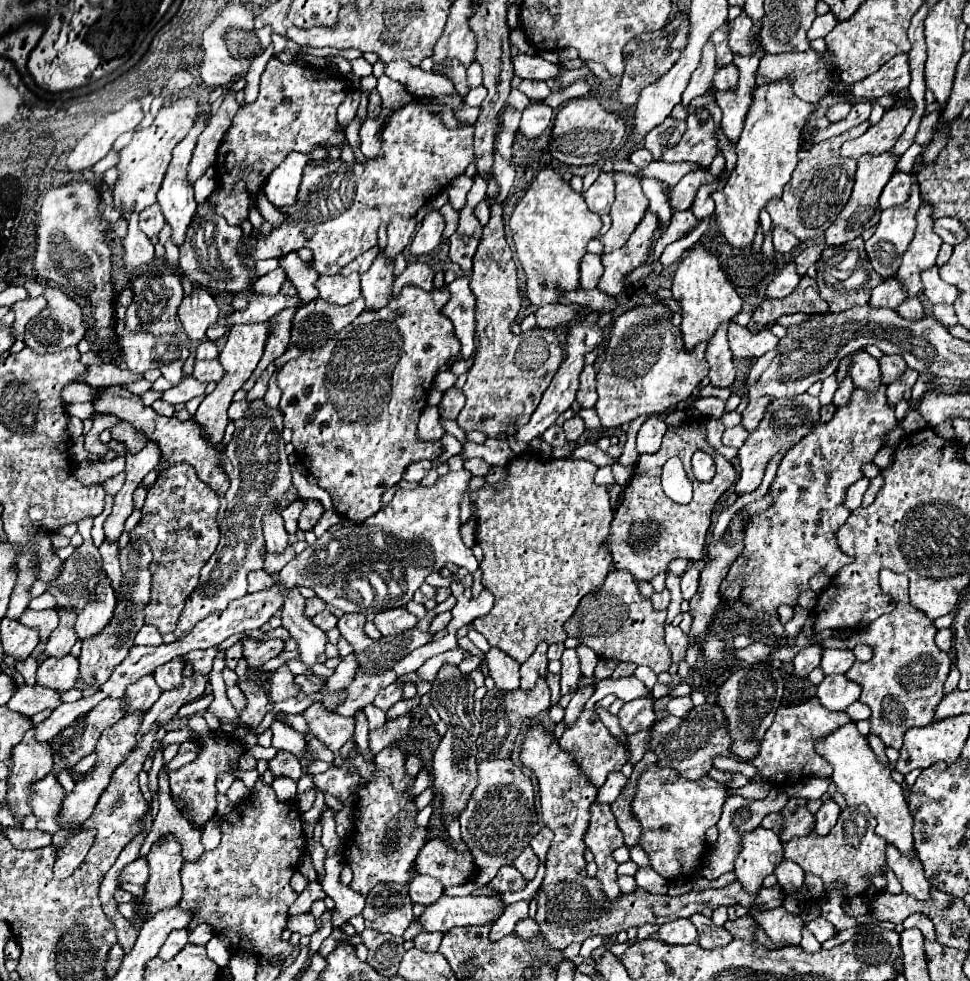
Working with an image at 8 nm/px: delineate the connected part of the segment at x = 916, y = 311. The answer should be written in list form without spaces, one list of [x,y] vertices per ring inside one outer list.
[[[909,297],[909,299],[905,299],[899,307],[897,307],[897,313],[901,315],[901,317],[905,317],[905,319],[923,319],[923,305],[921,305],[921,301],[917,299],[917,297]]]

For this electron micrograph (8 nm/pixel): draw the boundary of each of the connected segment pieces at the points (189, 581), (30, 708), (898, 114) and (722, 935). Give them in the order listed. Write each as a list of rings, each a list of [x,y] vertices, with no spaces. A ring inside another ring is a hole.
[[[187,463],[171,465],[159,475],[147,493],[141,523],[131,531],[131,539],[147,539],[153,551],[153,587],[151,601],[145,607],[145,623],[155,625],[161,635],[175,631],[183,603],[199,583],[201,567],[215,553],[219,543],[217,513],[219,499],[215,491],[211,491],[211,487],[207,487]]]
[[[21,685],[13,693],[13,697],[7,701],[7,707],[11,711],[17,711],[25,717],[33,717],[35,713],[43,709],[55,709],[59,707],[59,693],[51,691],[49,687],[39,685]]]
[[[905,105],[887,109],[885,115],[881,117],[881,121],[877,125],[871,125],[867,129],[867,133],[863,133],[861,137],[857,137],[853,141],[843,143],[841,157],[859,159],[865,153],[879,155],[879,153],[891,151],[891,147],[895,145],[895,141],[899,139],[903,129],[907,127],[909,119],[911,119],[911,109]]]
[[[701,913],[693,914],[690,920],[697,927],[699,947],[703,947],[703,949],[725,947],[733,941],[733,937],[727,929],[717,927],[711,919],[705,919]]]

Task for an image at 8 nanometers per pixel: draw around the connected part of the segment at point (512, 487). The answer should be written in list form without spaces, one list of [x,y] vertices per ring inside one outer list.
[[[519,455],[519,457],[511,459],[511,463],[507,465],[507,477],[505,477],[505,485],[503,485],[501,491],[495,491],[493,485],[489,485],[489,483],[471,491],[471,509],[473,509],[473,513],[477,517],[477,525],[479,525],[477,527],[477,543],[481,545],[483,553],[485,553],[485,557],[481,561],[481,569],[483,569],[481,583],[495,597],[493,609],[485,617],[475,619],[473,627],[489,641],[491,647],[503,649],[507,655],[511,655],[519,663],[523,663],[535,651],[539,641],[545,641],[545,643],[565,641],[567,635],[563,631],[563,623],[577,609],[577,603],[581,601],[581,597],[599,589],[603,585],[603,579],[611,571],[611,551],[607,547],[607,535],[609,535],[609,525],[611,525],[611,519],[613,519],[613,509],[609,505],[607,487],[605,485],[595,485],[595,481],[593,481],[597,469],[599,469],[597,465],[593,465],[591,461],[585,461],[585,459],[543,459],[539,455]]]

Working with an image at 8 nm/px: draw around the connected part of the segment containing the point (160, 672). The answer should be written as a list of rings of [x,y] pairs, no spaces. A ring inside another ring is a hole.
[[[171,659],[169,663],[155,669],[153,677],[155,677],[157,685],[161,687],[161,691],[169,691],[169,689],[181,685],[181,681],[183,681],[181,671],[183,671],[183,659]]]

